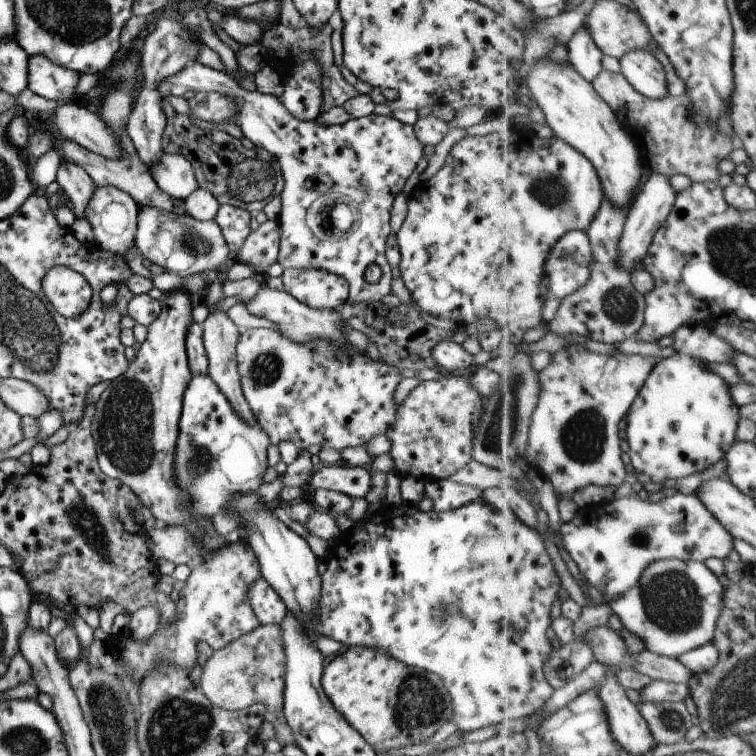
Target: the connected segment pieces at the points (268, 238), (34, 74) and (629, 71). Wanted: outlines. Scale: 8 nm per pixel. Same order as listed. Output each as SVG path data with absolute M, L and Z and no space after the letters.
M268 219L263 224L259 224L240 248L237 257L239 262L247 264L259 275L270 273L272 264L278 260L280 238L278 220Z
M46 56L28 58L28 86L34 94L54 100L54 102L73 101L76 99L79 73L64 66L54 64Z
M634 50L620 61L622 72L642 94L653 99L670 96L664 66L653 52Z

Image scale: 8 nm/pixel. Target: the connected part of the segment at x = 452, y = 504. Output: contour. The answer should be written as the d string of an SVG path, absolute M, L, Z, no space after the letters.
M434 480L425 483L425 496L433 502L438 512L454 510L484 498L484 492L476 486L458 484L454 480Z

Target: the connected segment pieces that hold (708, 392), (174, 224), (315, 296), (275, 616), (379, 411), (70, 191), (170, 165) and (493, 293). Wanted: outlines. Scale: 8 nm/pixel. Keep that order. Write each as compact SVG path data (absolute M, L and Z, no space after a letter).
M677 353L658 363L625 423L626 447L637 478L642 484L682 480L686 476L703 472L726 458L726 454L736 444L738 424L742 418L741 407L734 402L730 387L704 360Z
M141 205L134 244L143 258L148 258L150 262L159 264L168 273L180 278L216 273L220 266L226 264L231 251L216 221L199 221L188 214L180 216L154 206Z
M285 269L282 282L288 294L313 309L334 310L349 298L346 278L320 269Z
M264 577L248 588L248 600L260 624L282 624L287 608L282 598L270 588Z
M268 328L244 329L241 330L238 344L236 344L236 364L246 402L248 402L252 412L254 412L260 428L268 434L270 444L272 445L278 446L280 442L288 440L295 444L298 451L306 450L312 444L320 444L322 447L334 448L334 450L341 452L348 447L356 448L363 446L363 444L368 444L374 436L386 434L394 426L394 422L396 422L396 412L398 412L399 405L394 401L394 394L399 382L403 379L400 373L402 369L396 368L396 366L388 366L386 360L382 362L380 358L373 360L367 353L359 352L350 342L348 342L348 350L340 352L340 346L336 348L328 338L326 340L318 338L318 340L306 342L306 344L296 344L294 340L290 340L290 336L286 338L278 330Z
M62 159L56 174L56 182L64 190L65 198L69 199L68 204L75 212L75 216L83 218L96 185L88 172L82 166Z
M162 152L160 162L150 166L148 172L168 196L178 200L188 198L199 187L192 165L181 154Z
M505 120L497 121L487 128L472 131L456 142L449 151L442 168L433 175L422 177L422 182L408 194L408 212L400 230L396 233L401 256L398 264L401 278L412 296L412 302L427 314L444 318L444 320L455 320L459 325L472 330L485 330L492 340L512 341L515 344L528 342L530 330L534 330L538 324L544 322L546 304L550 302L552 296L555 296L548 284L549 275L546 270L546 262L554 246L558 246L562 238L570 232L575 230L588 232L594 220L598 218L598 212L602 210L602 204L606 199L605 184L602 182L597 166L594 166L594 162L581 150L574 148L572 144L558 136L542 138L534 130L528 136L516 136L508 131Z

